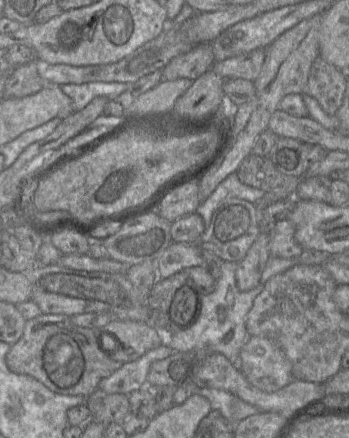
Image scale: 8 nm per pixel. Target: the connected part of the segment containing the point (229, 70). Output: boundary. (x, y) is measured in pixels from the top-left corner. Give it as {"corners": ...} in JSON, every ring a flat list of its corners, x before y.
{"corners":[[266,48,215,62,210,70,226,79,246,79,252,82,259,76,266,55]]}

